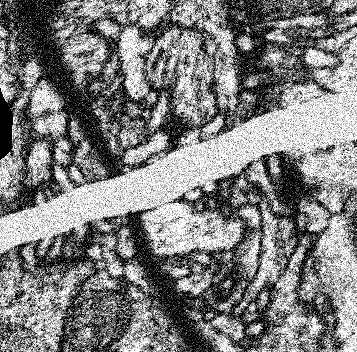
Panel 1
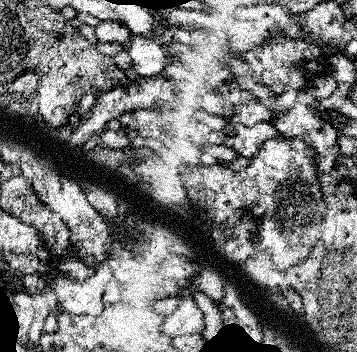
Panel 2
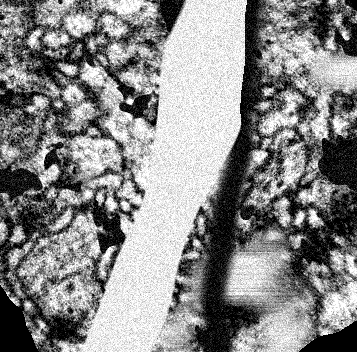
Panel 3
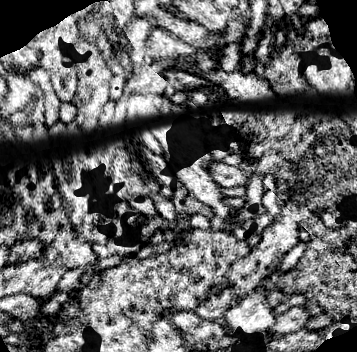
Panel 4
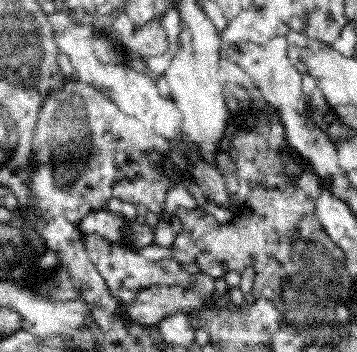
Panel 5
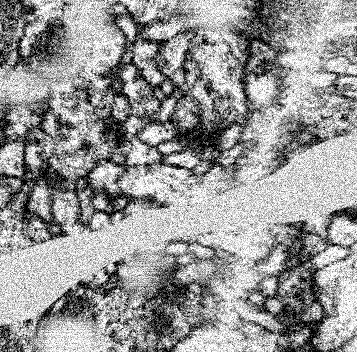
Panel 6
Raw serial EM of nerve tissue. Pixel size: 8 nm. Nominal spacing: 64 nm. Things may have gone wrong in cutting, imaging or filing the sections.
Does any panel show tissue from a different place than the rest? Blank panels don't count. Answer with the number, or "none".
none

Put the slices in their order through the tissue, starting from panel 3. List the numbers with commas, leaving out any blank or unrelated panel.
3, 1, 6, 4, 2, 5

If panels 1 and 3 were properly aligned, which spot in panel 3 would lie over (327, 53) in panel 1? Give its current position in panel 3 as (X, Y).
(347, 290)

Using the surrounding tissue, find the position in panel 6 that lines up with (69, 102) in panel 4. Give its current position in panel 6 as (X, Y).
(331, 86)

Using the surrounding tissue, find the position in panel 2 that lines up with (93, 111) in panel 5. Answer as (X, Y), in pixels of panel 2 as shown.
(270, 247)

